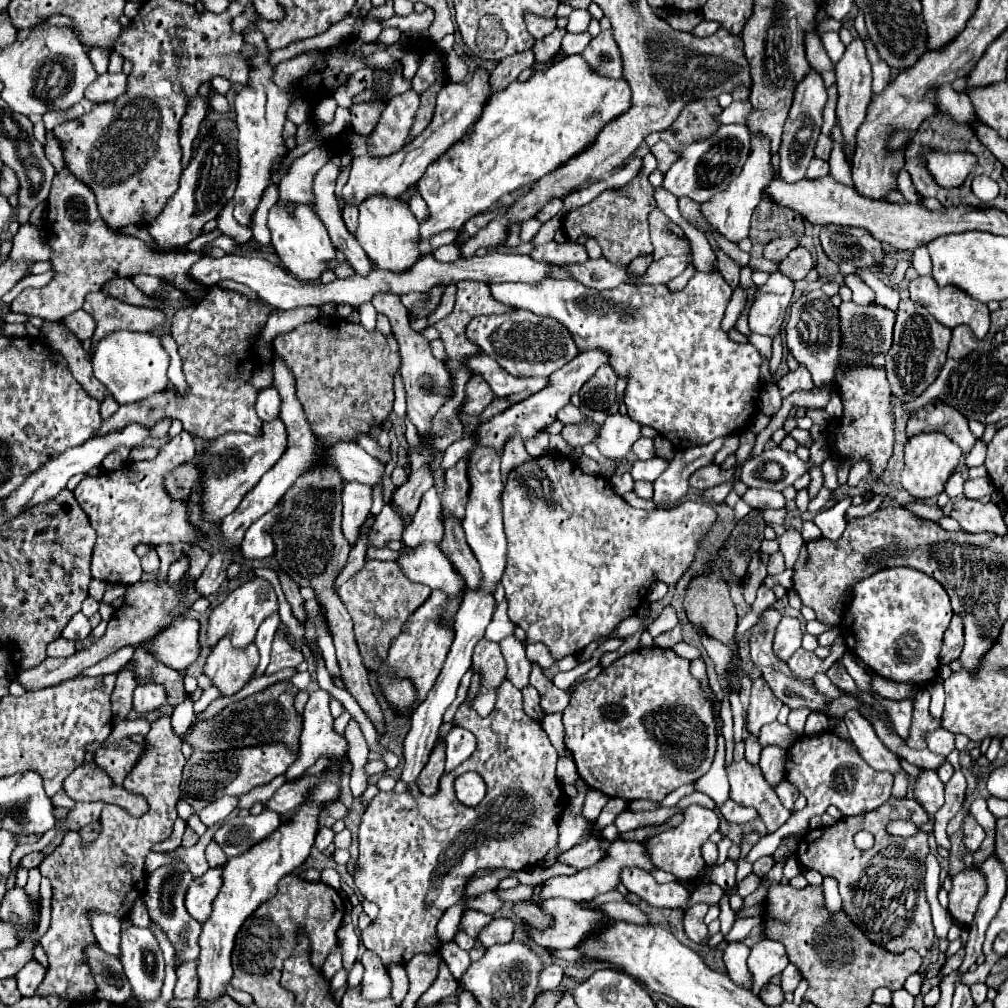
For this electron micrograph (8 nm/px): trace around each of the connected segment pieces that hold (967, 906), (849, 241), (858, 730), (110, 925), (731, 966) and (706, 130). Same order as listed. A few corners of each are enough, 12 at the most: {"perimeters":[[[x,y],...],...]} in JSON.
{"perimeters":[[[978,867],[954,875],[948,911],[970,925],[982,895]],[[824,227],[820,243],[834,263],[882,273],[882,243],[858,227]],[[856,709],[844,721],[870,767],[902,771],[898,755],[884,747],[872,723]],[[92,913],[92,929],[102,951],[122,959],[120,919]],[[740,941],[724,949],[730,979],[744,989],[752,989],[746,965],[746,947]],[[716,99],[692,101],[670,129],[648,135],[676,153],[720,127]]]}

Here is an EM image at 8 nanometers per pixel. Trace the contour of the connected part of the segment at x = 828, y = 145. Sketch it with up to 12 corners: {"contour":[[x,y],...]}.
{"contour":[[822,133],[814,155],[828,161],[832,153],[832,137]]}

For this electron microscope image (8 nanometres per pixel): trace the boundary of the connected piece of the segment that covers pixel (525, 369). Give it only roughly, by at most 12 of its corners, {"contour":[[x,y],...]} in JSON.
{"contour":[[530,311],[478,317],[472,341],[514,377],[548,377],[578,349]]}

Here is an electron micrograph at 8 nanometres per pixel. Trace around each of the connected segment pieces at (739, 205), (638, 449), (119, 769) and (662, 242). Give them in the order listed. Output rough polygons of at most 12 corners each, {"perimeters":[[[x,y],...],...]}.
{"perimeters":[[[750,133],[750,155],[730,187],[702,203],[732,243],[774,179],[770,139]],[[640,437],[632,451],[638,459],[654,459],[654,441]],[[122,739],[96,751],[96,763],[122,785],[146,743]],[[658,207],[648,221],[654,261],[688,255],[690,239]]]}

